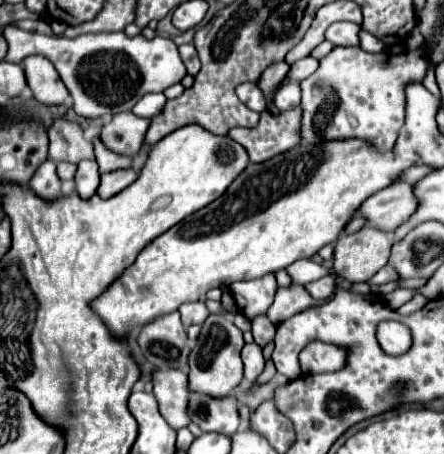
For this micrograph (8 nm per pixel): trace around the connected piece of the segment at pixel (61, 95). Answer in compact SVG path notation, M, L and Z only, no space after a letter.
M28 56L24 60L24 70L28 86L34 92L34 98L46 106L64 104L68 100L68 88L60 80L54 66L42 56Z

